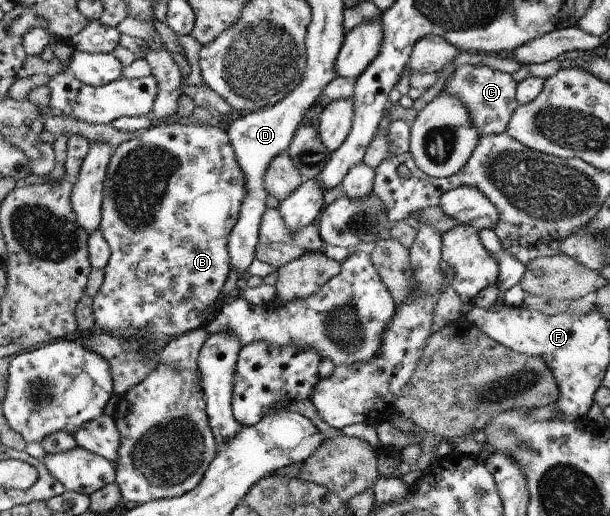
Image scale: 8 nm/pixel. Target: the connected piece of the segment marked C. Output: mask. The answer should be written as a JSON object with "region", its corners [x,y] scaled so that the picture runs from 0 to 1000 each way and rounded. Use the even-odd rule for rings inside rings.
{"region":[[[762,124],[748,128],[741,145],[736,145],[731,163],[728,165],[723,180],[733,180],[733,184],[743,184],[749,188],[766,211],[769,211],[769,227],[772,227],[772,238],[775,246],[782,246],[785,254],[785,266],[795,266],[795,262],[815,262],[830,254],[834,233],[841,227],[841,217],[848,211],[849,196],[846,190],[846,165],[836,141],[828,141],[802,128]]]}

